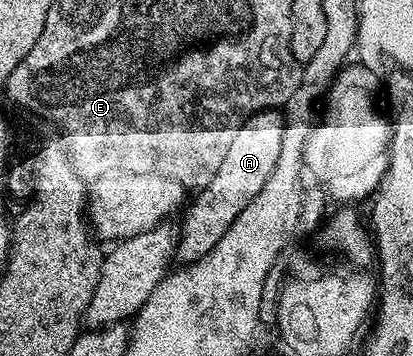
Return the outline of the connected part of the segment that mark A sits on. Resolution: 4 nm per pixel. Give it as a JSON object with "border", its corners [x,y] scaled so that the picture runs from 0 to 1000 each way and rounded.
{"border":[[[659,306],[613,317],[581,357],[581,368],[571,368],[552,427],[533,455],[533,480],[513,492],[513,514],[477,534],[472,553],[479,556],[470,567],[462,562],[438,601],[441,643],[436,632],[426,722],[443,747],[465,744],[511,711],[523,683],[542,671],[542,649],[562,638],[571,604],[581,604],[581,593],[591,593],[591,581],[600,581],[600,570],[610,570],[610,559],[639,537],[639,514],[659,503],[668,458],[678,458],[678,419],[695,404],[692,382],[697,374],[688,360],[685,320]]]}

